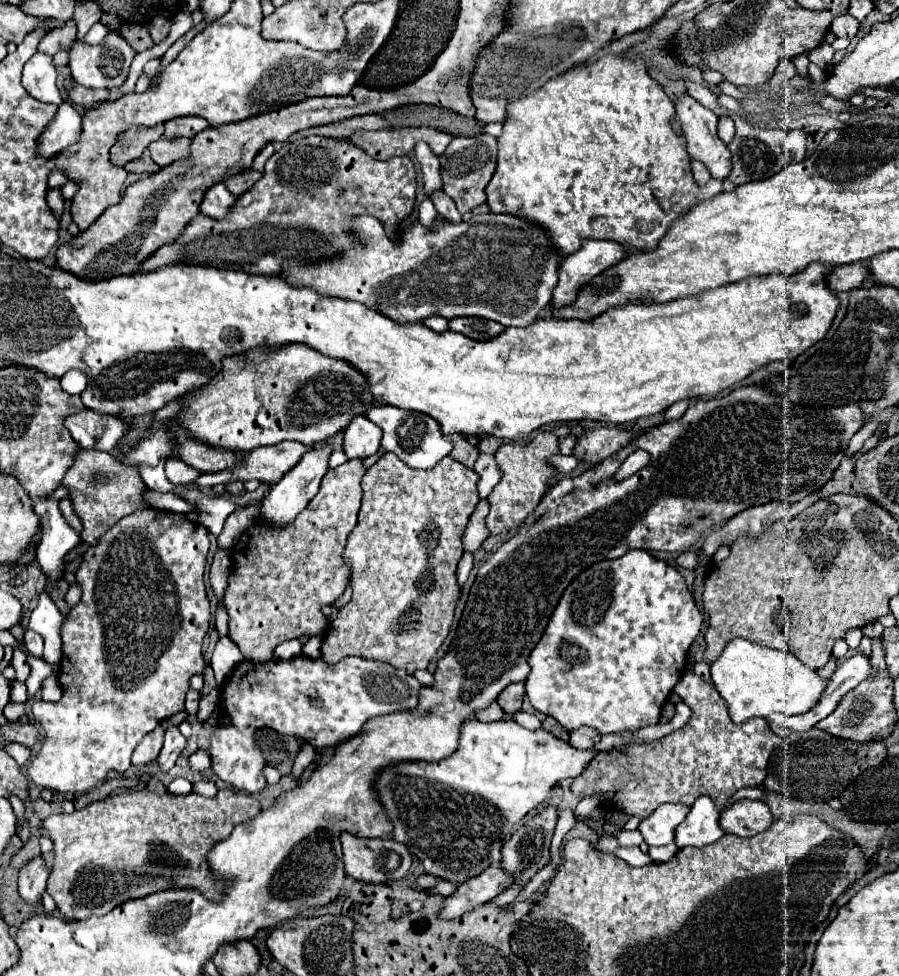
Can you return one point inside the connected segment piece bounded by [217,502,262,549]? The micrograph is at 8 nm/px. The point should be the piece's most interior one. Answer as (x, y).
(239, 521)

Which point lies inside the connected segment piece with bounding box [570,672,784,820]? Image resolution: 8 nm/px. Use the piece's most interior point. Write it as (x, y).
(710, 756)

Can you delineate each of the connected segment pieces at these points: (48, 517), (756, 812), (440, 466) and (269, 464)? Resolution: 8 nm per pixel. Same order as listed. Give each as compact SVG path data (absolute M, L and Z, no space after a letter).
M36 500L34 502L34 510L38 512L38 516L42 516L42 538L38 542L36 548L36 558L40 562L40 566L44 568L46 576L56 582L62 578L62 558L66 552L70 552L76 544L80 544L80 534L74 532L60 508L58 502L54 500Z
M738 800L728 810L722 812L720 822L726 834L734 834L738 838L748 838L764 832L774 822L772 812L766 802L760 800Z
M386 452L372 468L368 468L362 478L364 498L358 526L350 534L344 552L352 572L352 600L338 610L324 636L322 658L328 664L336 664L346 656L362 656L390 662L396 668L404 668L408 674L428 666L430 658L450 632L454 608L460 598L456 564L464 554L464 528L480 500L476 482L478 474L456 462L452 456L442 458L430 470L416 470L404 464L396 454Z
M282 442L274 446L262 446L250 452L240 452L240 464L212 474L200 474L196 478L198 486L226 484L232 480L258 480L266 484L276 484L310 448L298 442Z

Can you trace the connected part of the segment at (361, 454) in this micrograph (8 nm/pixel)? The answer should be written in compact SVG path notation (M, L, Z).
M354 416L344 430L344 452L348 458L366 458L380 450L382 430L366 416Z

